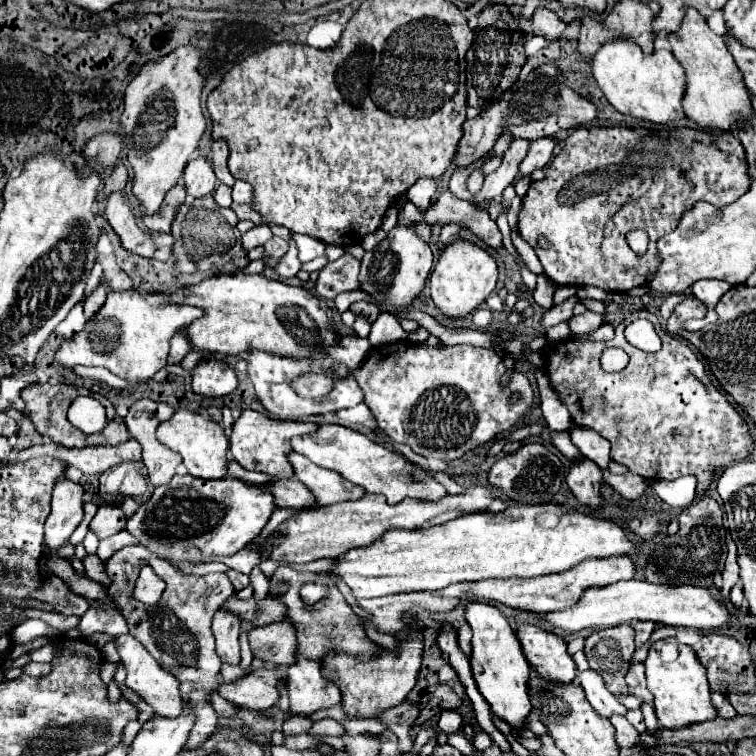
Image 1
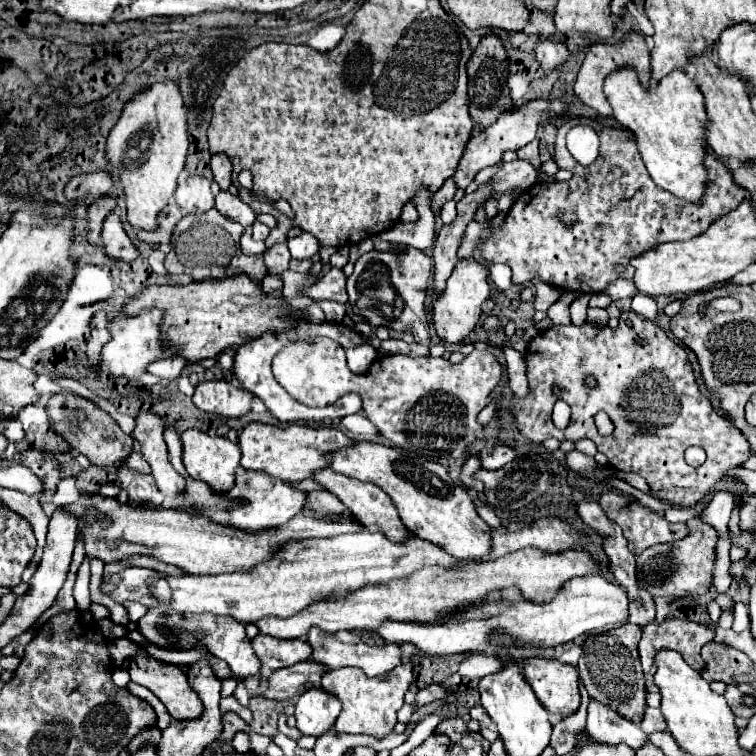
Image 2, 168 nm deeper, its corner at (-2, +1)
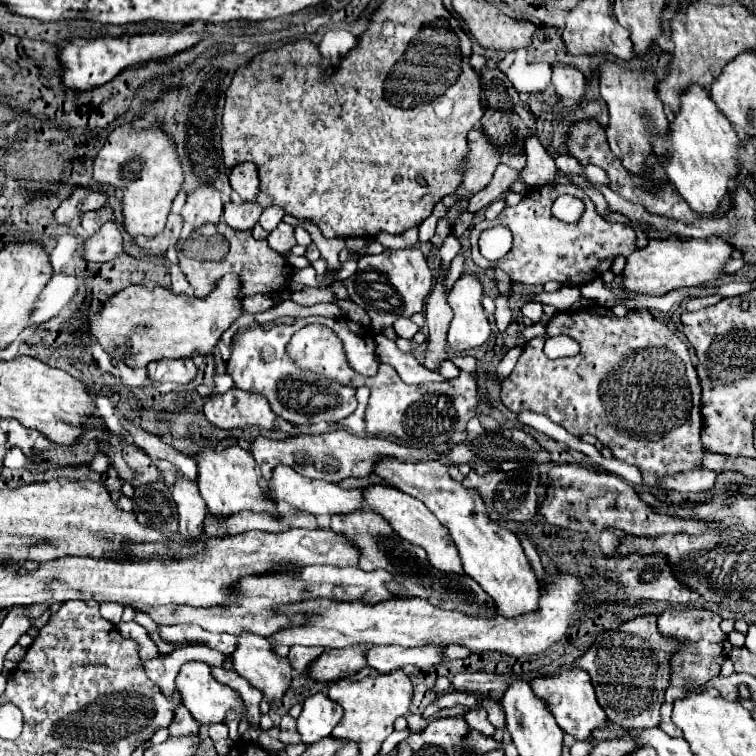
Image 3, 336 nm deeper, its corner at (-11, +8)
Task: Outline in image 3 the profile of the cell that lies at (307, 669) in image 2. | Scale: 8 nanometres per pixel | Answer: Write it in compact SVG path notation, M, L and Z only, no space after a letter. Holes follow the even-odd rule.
M348 647L348 649L334 649L324 651L314 663L306 669L308 677L320 683L330 683L342 677L350 677L364 667L364 649L362 647Z

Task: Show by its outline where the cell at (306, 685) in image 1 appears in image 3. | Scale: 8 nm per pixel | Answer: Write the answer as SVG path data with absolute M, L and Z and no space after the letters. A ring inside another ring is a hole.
M326 693L310 695L298 717L298 733L302 735L302 743L312 745L322 737L328 737L340 719L342 707L336 701L332 701Z

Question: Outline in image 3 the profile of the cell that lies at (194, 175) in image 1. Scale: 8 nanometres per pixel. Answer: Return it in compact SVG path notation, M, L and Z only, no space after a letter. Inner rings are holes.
M204 185L188 193L182 219L186 229L196 229L204 223L218 223L222 217L222 195L218 189Z

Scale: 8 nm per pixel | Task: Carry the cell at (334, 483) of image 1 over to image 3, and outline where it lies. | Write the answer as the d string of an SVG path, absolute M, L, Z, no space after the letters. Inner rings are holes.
M368 485L362 487L362 499L364 499L364 507L380 513L388 525L402 537L408 539L412 545L422 547L428 553L430 563L440 569L440 571L448 571L448 573L462 573L462 563L460 557L456 555L456 547L452 547L452 539L448 539L448 531L444 531L444 527L440 527L440 521L424 507L424 503L420 503L418 499L402 493L396 487L390 485Z

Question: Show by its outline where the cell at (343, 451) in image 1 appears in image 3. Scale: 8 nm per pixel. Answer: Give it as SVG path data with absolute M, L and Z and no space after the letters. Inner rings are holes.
M382 457L376 459L374 473L396 489L420 499L436 515L436 519L450 531L450 537L460 553L464 573L478 581L478 585L494 599L496 609L502 615L514 617L538 607L538 579L520 547L518 537L488 517L486 505L476 489L466 489L462 483L454 481L448 475L448 467L436 459L414 463Z

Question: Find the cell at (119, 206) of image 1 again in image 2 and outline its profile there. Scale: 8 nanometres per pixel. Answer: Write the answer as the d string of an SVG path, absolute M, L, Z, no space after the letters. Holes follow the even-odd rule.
M109 214L103 222L103 232L101 232L101 240L99 244L103 246L105 254L113 260L121 260L121 262L131 262L139 256L139 250L133 246L133 242L129 240L129 236L123 230L123 224L119 220L117 214Z

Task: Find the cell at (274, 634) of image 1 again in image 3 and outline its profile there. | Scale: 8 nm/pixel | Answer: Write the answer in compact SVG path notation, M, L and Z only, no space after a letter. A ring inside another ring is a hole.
M292 645L292 647L290 647L290 653L288 653L288 659L290 659L292 669L296 669L298 673L306 671L308 663L312 663L322 651L324 651L324 647L302 647L302 645Z

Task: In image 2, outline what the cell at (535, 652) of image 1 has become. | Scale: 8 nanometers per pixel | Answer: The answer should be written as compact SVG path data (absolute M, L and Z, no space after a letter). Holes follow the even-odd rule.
M531 658L523 666L523 676L549 712L555 712L561 718L577 712L581 694L579 674L573 666L561 664L557 660Z

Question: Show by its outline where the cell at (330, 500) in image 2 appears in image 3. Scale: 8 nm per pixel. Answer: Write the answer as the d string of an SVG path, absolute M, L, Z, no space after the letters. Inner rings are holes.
M358 509L358 511L352 511L348 515L342 515L342 513L332 515L330 527L334 531L344 531L344 535L356 535L356 539L360 539L360 547L364 547L364 567L362 569L380 567L380 569L392 571L396 575L396 583L400 583L404 587L410 587L408 597L428 599L436 607L468 611L468 615L478 613L478 603L480 601L492 603L490 595L468 575L444 573L444 571L438 571L436 567L432 567L428 563L428 557L426 557L424 549L404 541L400 535L396 535L392 531L392 527L384 521L384 517L380 517L378 513L374 513L370 509Z

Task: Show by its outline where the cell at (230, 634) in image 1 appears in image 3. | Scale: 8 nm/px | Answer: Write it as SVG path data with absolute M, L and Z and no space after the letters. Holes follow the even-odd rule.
M242 631L236 639L238 645L232 653L236 673L246 677L272 701L280 699L292 681L292 667L288 659L276 655L270 641L258 633Z

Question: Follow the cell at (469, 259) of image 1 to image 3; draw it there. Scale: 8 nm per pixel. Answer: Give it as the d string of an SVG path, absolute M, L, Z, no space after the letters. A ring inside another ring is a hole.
M464 273L452 287L448 303L454 311L454 319L448 329L448 345L454 353L464 353L478 347L490 337L488 315L482 307L484 287L474 277Z

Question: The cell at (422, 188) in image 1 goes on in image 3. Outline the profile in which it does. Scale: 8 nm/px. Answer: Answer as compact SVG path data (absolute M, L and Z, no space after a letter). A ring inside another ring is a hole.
M428 217L424 219L420 225L418 225L418 234L420 235L421 242L429 242L434 237L434 231L436 231L436 217Z

